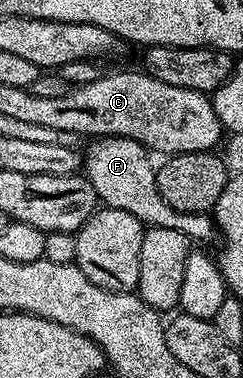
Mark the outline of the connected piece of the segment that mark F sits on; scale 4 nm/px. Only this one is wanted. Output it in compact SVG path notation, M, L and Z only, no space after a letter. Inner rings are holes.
M127 136L99 138L88 144L91 145L87 148L87 156L85 152L85 175L93 186L100 205L125 210L125 214L133 214L133 218L137 218L147 228L177 230L199 246L207 246L203 244L211 244L215 239L216 243L220 239L221 229L215 223L214 215L206 212L182 212L165 202L157 186L156 165L151 165L152 153L142 144Z

